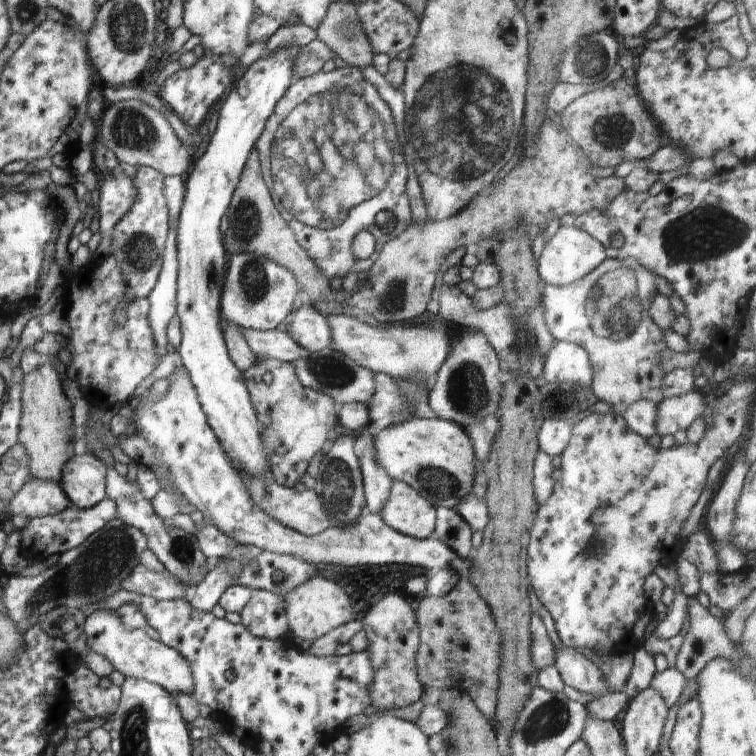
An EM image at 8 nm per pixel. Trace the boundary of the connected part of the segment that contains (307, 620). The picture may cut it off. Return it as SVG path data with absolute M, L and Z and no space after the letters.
M319 574L290 592L285 602L287 603L285 614L290 632L294 636L310 640L311 643L355 618L348 594L338 584L326 580Z

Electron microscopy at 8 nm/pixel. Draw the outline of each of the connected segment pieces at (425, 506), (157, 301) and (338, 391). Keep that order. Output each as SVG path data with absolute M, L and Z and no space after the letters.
M394 481L381 518L397 532L426 539L435 533L437 508L408 484Z
M178 222L169 224L169 236L165 243L163 266L153 292L147 297L150 300L149 324L153 329L154 341L157 342L159 362L168 352L166 350L167 327L170 320L177 315L177 232Z
M324 348L319 352L310 352L309 358L300 358L292 363L304 387L328 394L337 407L355 401L368 404L375 394L374 373L334 349Z

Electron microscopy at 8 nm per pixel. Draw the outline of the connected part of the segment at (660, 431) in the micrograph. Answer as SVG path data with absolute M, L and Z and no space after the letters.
M698 390L686 395L666 397L663 402L657 405L657 434L660 437L665 437L666 435L674 435L679 430L687 430L694 420L703 420L706 406L704 396Z

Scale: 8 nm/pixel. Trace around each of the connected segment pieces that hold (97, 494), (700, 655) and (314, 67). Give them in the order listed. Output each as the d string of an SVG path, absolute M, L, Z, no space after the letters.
M94 454L74 455L65 463L60 486L72 506L87 510L106 493L107 466Z
M696 596L689 598L690 606L688 608L690 627L685 636L684 643L676 656L675 668L687 679L697 678L698 674L716 658L734 659L737 656L737 646L724 631L724 626L718 622L709 612L709 608L704 608L697 600Z
M317 37L313 42L299 48L299 56L293 67L293 82L322 71L326 62L336 59L336 54Z

